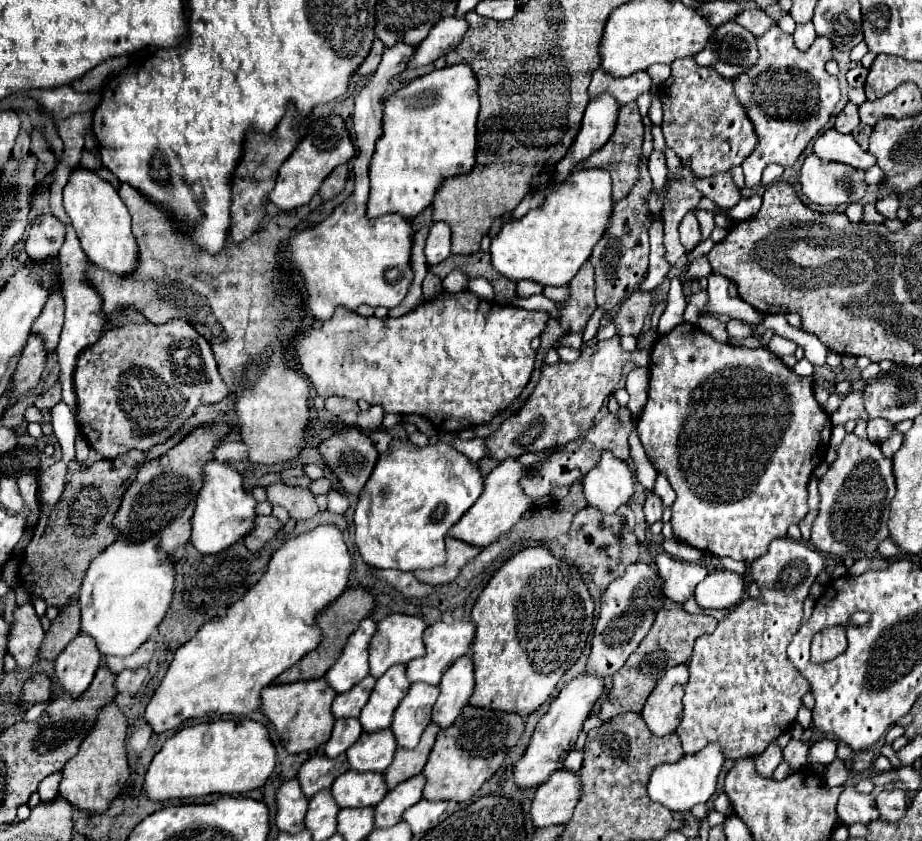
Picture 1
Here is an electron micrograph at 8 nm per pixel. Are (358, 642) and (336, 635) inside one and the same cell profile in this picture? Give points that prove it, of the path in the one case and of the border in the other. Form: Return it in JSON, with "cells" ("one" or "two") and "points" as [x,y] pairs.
{"cells":"two","points":[[334,664],[341,656],[342,648],[345,647],[346,640],[350,637],[350,634],[360,627],[361,621],[364,618],[369,617]]}

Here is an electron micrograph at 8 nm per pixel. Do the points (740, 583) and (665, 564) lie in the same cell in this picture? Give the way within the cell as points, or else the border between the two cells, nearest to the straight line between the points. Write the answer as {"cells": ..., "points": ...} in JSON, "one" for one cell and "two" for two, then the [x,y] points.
{"cells":"two","points":[[706,573],[709,572],[711,569]]}

